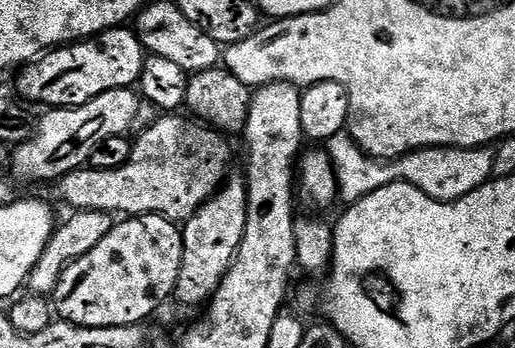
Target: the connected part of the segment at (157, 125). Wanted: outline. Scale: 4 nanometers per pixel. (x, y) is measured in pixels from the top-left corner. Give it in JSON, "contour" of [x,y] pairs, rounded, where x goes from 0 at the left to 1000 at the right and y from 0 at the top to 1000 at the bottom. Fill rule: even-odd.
{"contour":[[[317,328],[276,371],[270,394],[260,394],[254,451],[243,477],[227,489],[188,489],[163,477],[120,506],[111,523],[115,563],[132,586],[132,601],[148,609],[214,609],[256,621],[318,621],[324,632],[361,638],[388,595],[433,537],[443,514],[441,480],[449,471],[449,425],[441,417],[443,394],[433,379],[377,339],[355,328]]]}

